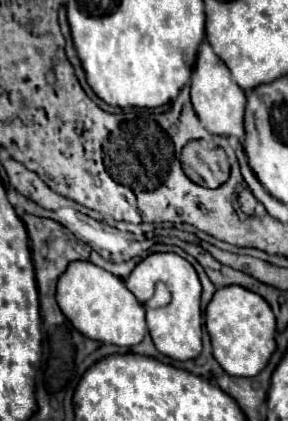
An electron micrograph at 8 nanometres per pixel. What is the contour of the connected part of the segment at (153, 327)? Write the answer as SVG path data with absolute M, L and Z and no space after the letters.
M151 253L141 259L125 279L127 289L143 303L155 293L155 283L163 281L171 293L171 301L159 309L147 309L147 327L155 347L177 361L195 359L201 353L201 281L193 265L177 253Z

